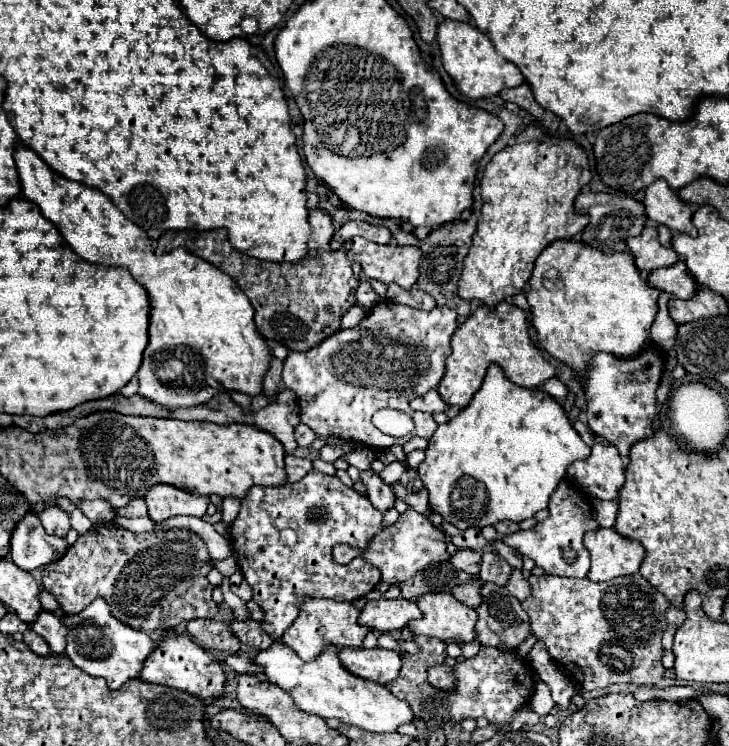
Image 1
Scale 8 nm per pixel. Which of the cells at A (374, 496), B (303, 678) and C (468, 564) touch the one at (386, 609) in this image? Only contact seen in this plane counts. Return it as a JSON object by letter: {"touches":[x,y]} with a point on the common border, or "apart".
{"A":"apart","B":"apart","C":"apart"}

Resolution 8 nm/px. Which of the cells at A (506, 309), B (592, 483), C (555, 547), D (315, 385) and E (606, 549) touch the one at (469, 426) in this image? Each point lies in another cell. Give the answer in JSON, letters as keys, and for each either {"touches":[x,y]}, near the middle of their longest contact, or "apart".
{"A":{"touches":[505,375]},"B":{"touches":[577,460]},"C":{"touches":[553,492]},"D":{"touches":[433,433]},"E":"apart"}

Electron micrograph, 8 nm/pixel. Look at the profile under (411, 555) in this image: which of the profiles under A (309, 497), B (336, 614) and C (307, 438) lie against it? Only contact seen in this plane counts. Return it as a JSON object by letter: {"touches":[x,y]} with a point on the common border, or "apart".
{"A":{"touches":[371,565]},"B":"apart","C":"apart"}

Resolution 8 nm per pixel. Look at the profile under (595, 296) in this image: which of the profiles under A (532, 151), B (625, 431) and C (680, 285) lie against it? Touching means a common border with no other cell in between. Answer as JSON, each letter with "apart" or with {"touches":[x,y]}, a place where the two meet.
{"A":{"touches":[541,252]},"B":{"touches":[613,355]},"C":{"touches":[653,286]}}

